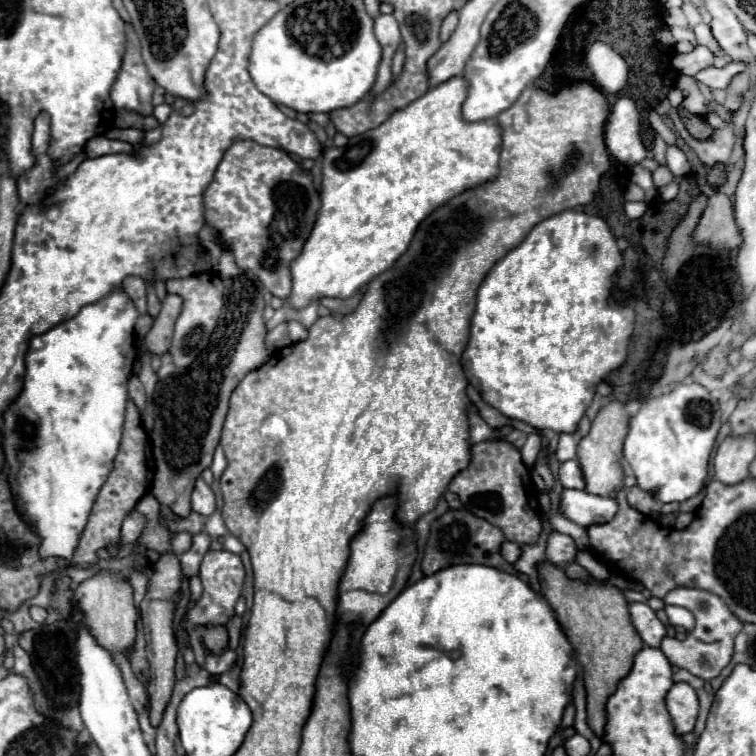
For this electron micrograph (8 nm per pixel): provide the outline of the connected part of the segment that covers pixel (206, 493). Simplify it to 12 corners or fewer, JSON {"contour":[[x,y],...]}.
{"contour":[[198,478],[192,510],[204,516],[216,512],[216,498]]}

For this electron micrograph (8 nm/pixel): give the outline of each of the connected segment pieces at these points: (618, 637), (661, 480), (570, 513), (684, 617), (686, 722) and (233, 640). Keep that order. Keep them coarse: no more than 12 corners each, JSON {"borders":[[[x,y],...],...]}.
{"borders":[[[538,564],[542,594],[584,668],[588,722],[606,700],[644,642],[608,582]],[[702,384],[650,398],[624,440],[660,502],[704,488],[720,430]],[[564,490],[562,512],[580,526],[610,522],[618,500]],[[666,606],[670,624],[694,628],[694,616],[686,608]],[[678,682],[666,694],[666,708],[678,734],[694,730],[698,696]],[[232,616],[226,624],[230,648],[238,646],[242,620]]]}

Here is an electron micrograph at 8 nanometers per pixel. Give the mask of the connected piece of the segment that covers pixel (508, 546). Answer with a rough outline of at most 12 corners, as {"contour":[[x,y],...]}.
{"contour":[[508,540],[500,546],[504,560],[514,562],[520,556],[520,546]]}

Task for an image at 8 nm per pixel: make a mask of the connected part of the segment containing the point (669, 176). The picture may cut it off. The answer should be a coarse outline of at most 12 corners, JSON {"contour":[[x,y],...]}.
{"contour":[[666,166],[654,170],[654,186],[668,186],[674,174]]}

